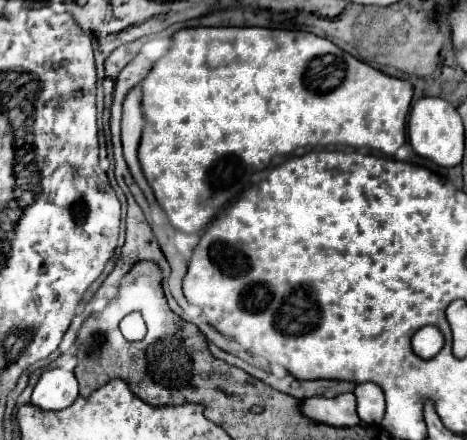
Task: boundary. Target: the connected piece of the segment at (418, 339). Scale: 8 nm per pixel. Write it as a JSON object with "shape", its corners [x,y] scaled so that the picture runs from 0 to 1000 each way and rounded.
{"shape":[[[914,741],[914,745],[901,745],[889,764],[884,764],[884,791],[889,791],[889,805],[893,809],[906,809],[906,814],[923,814],[940,800],[940,791],[949,786],[949,759],[931,745],[931,741]]]}

